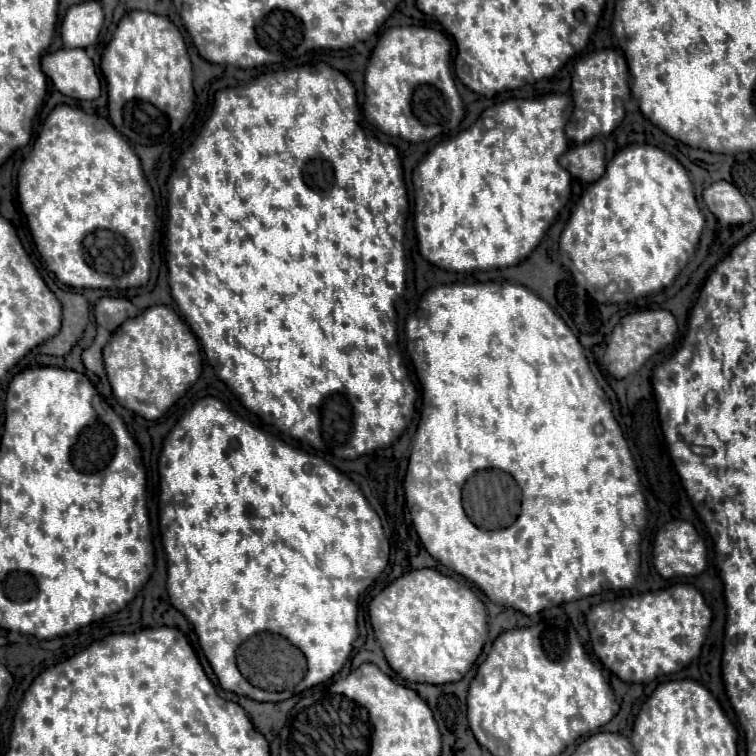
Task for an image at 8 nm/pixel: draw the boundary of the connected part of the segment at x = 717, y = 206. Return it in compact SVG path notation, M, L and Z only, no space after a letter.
M716 181L704 189L704 203L720 223L742 225L752 221L752 211L742 193L726 181Z

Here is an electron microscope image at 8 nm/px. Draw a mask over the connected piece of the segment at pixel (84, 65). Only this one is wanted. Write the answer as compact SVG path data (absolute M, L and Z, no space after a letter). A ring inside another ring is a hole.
M60 49L42 57L42 71L66 97L90 101L100 95L100 79L84 49Z

